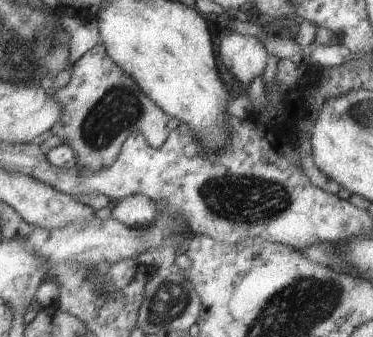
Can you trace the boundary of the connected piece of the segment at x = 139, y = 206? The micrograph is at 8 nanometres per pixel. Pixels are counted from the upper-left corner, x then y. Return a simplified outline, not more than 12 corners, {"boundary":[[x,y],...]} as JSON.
{"boundary":[[139,193],[116,201],[111,218],[146,227],[156,201]]}

